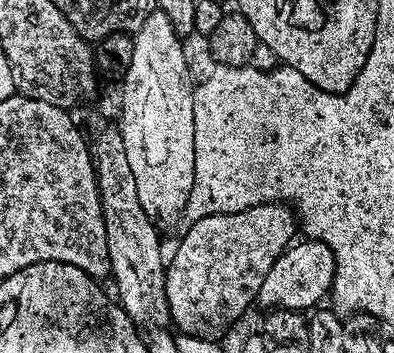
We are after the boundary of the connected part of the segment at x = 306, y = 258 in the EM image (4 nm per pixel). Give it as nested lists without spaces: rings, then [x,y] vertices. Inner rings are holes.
[[[308,239],[299,241],[290,244],[289,248],[279,255],[279,259],[275,259],[271,271],[267,271],[267,279],[263,279],[263,287],[259,287],[259,295],[256,299],[258,306],[309,311],[320,306],[324,302],[321,301],[324,297],[326,300],[327,294],[333,287],[333,276],[337,266],[333,252],[322,241]]]

